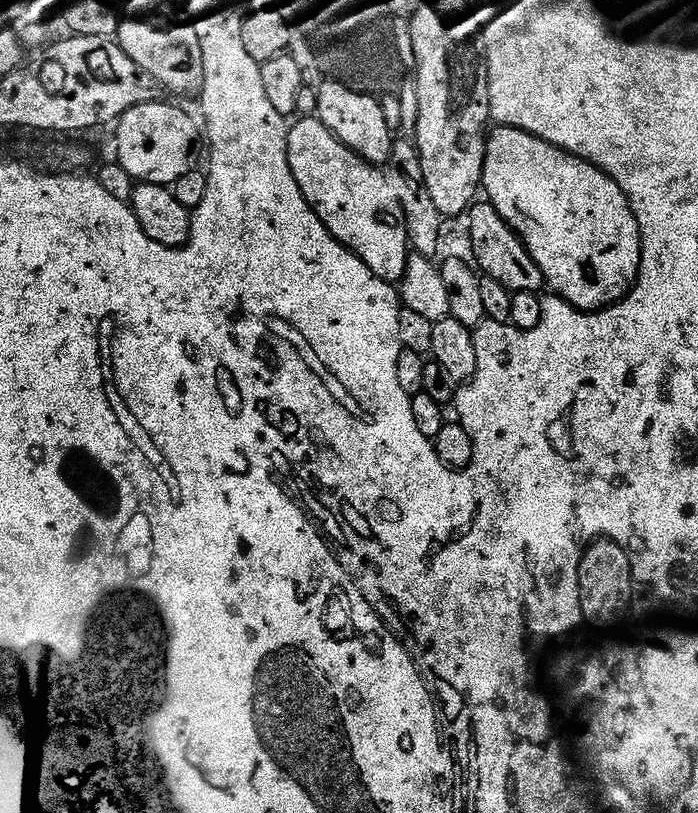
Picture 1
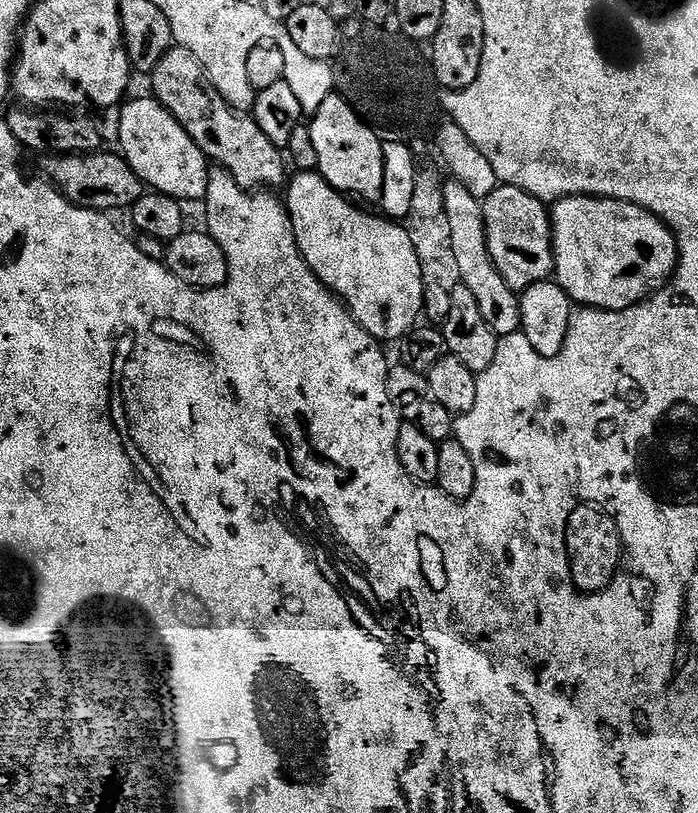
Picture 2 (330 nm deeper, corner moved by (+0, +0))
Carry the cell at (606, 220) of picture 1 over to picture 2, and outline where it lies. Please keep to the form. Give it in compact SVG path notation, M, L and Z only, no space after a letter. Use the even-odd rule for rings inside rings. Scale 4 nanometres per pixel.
M567 196L566 198L555 201L551 205L550 215L552 218L552 253L556 255L554 280L555 283L560 285L562 290L566 290L566 294L572 299L573 305L586 308L600 308L604 312L626 310L630 306L634 306L640 303L640 301L653 296L655 292L660 291L672 279L672 273L676 270L676 261L678 259L676 238L672 235L671 228L664 221L658 219L652 212L648 212L646 209L639 208L638 205L631 204L625 200L613 200L598 196Z

